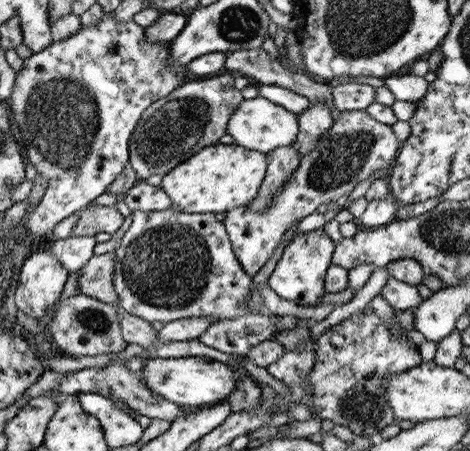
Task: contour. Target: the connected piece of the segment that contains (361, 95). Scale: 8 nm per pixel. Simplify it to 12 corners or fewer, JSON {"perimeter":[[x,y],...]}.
{"perimeter":[[337,83],[332,105],[340,112],[365,110],[374,102],[374,87]]}

